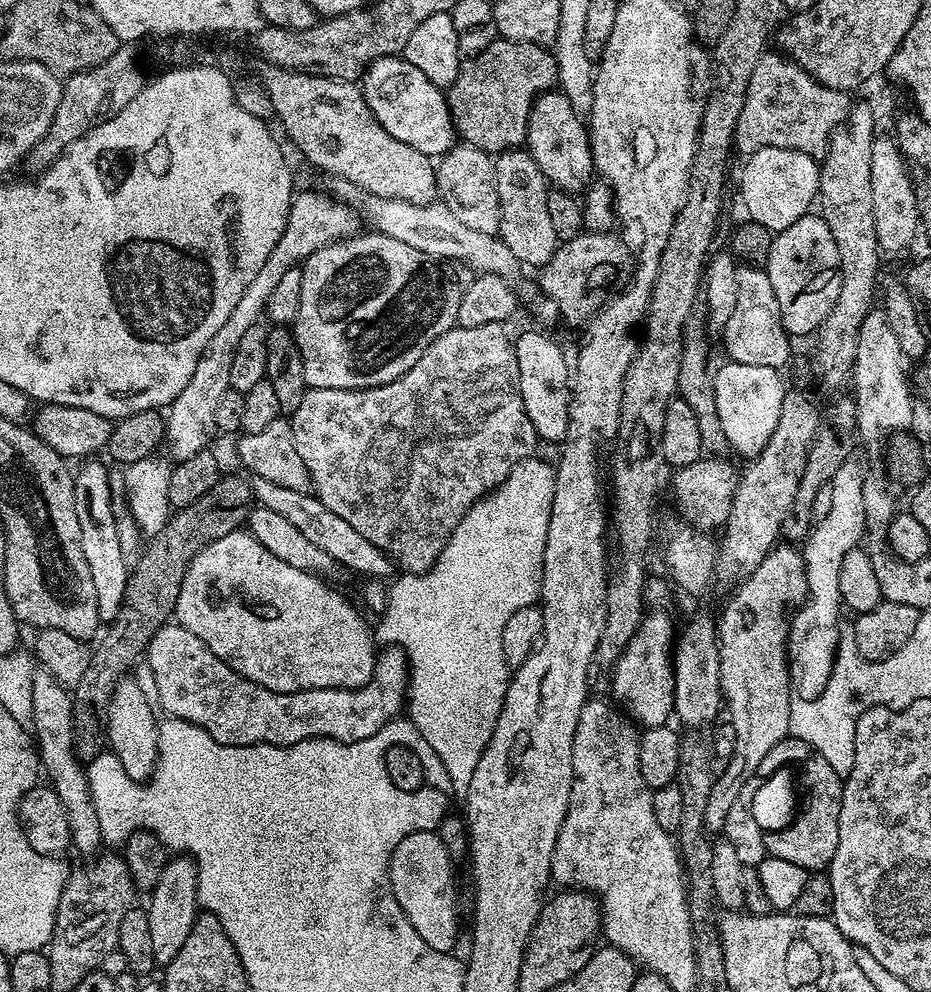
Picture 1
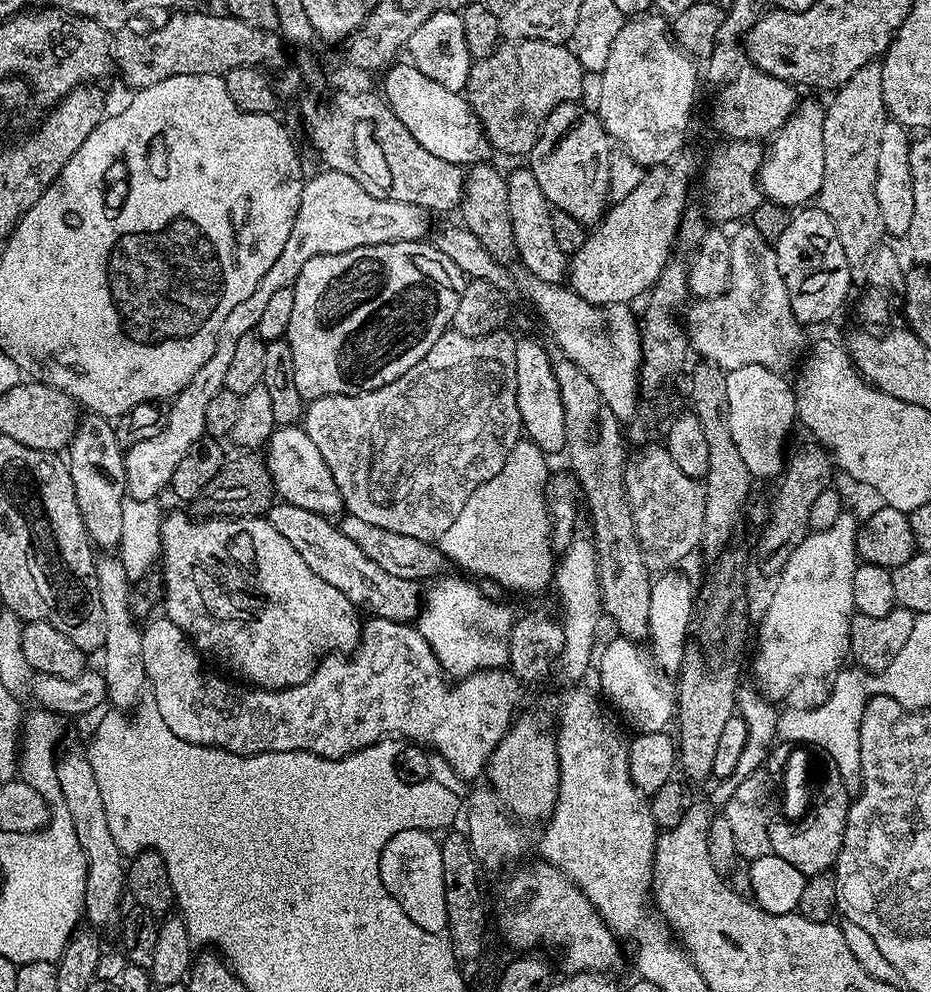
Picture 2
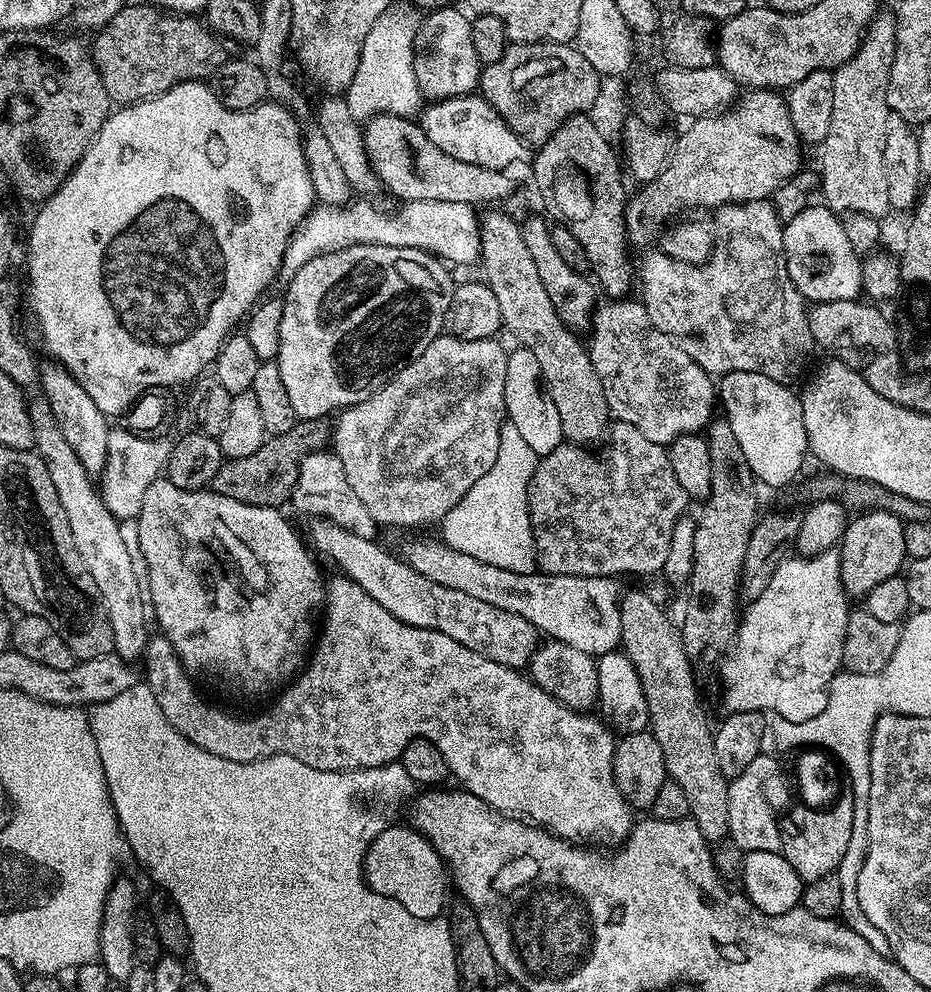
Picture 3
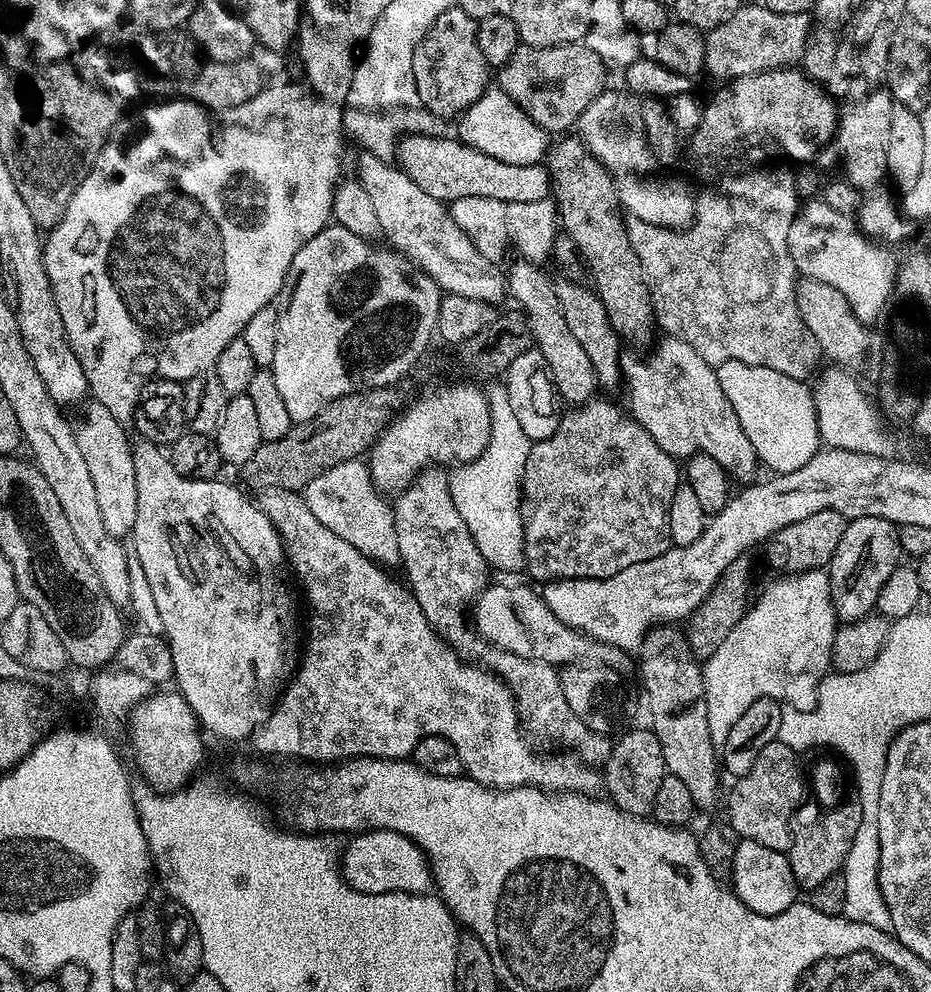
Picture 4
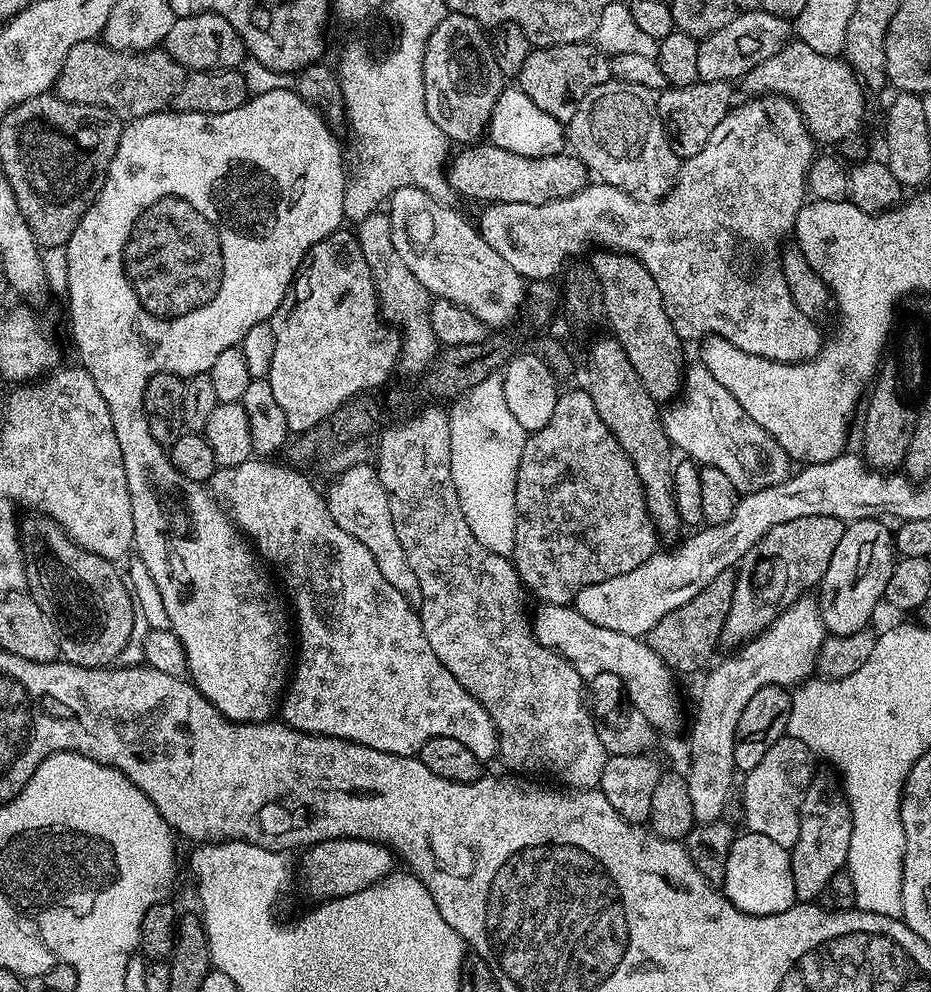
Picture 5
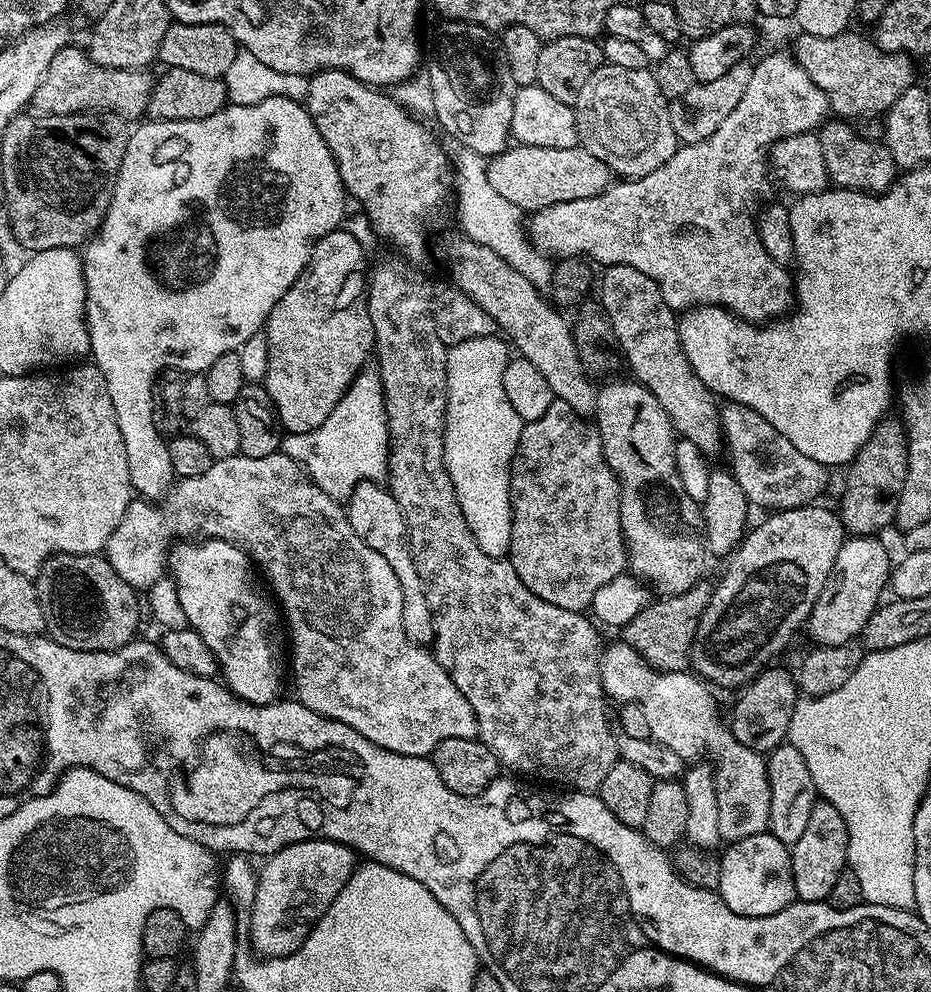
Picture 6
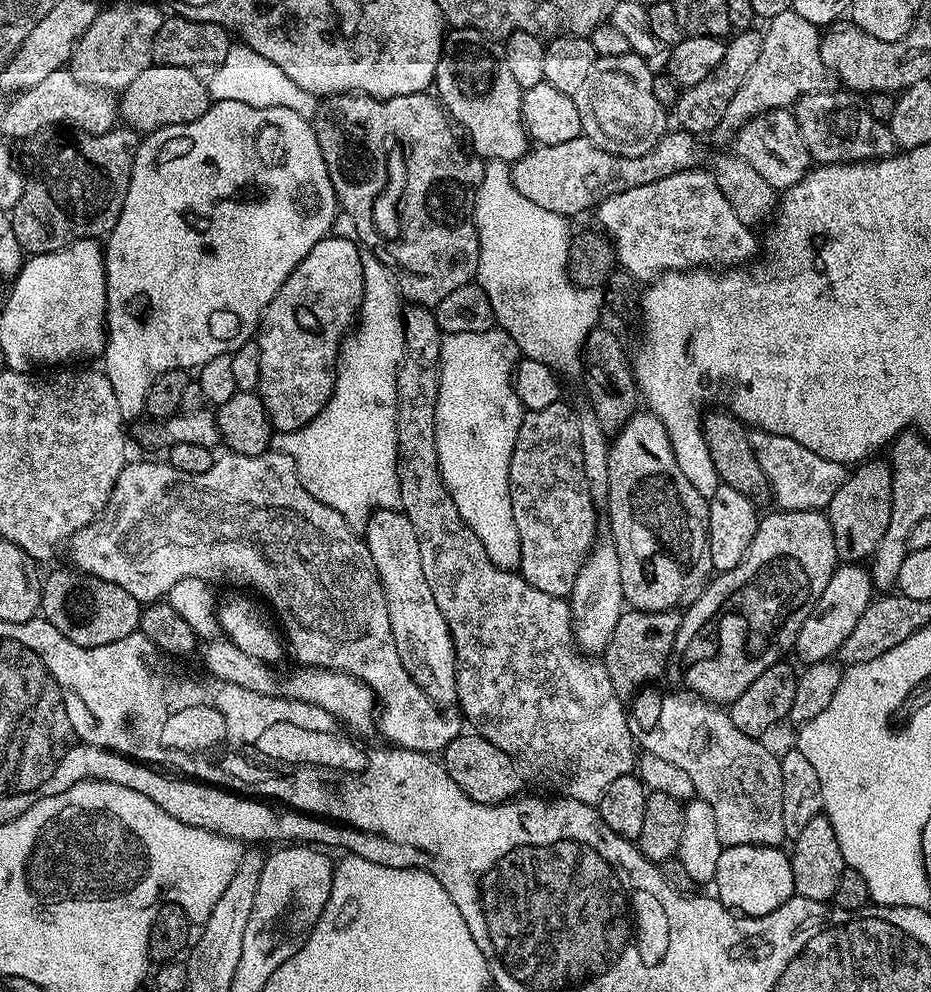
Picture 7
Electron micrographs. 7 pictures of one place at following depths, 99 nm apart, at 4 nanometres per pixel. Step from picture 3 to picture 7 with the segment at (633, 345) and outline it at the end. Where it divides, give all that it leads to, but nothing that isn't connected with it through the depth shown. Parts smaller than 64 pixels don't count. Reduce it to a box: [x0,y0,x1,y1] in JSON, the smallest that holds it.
[750,431,850,512]

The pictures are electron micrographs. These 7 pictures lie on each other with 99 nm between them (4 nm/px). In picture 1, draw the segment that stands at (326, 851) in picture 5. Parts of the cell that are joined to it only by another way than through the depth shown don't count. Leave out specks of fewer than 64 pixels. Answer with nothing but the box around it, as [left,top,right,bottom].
[388,832,460,953]

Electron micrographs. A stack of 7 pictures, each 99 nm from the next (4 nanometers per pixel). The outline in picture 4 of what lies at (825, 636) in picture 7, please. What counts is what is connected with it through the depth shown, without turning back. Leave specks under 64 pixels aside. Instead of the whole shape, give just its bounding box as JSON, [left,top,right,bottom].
[826,516,901,624]

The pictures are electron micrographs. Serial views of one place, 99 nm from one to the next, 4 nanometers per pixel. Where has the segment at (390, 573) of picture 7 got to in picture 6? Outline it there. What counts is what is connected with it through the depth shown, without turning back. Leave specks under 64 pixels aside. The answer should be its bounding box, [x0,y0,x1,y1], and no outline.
[346,480,434,646]

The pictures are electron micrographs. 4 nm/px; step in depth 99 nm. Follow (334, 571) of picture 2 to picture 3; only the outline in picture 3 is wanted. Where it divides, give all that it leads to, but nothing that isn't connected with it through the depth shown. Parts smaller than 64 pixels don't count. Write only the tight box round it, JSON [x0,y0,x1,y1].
[307,518,542,670]

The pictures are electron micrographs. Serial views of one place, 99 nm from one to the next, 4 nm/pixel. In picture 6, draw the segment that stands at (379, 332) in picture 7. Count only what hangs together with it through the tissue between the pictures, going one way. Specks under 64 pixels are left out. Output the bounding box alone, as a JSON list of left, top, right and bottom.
[282,371,388,502]

